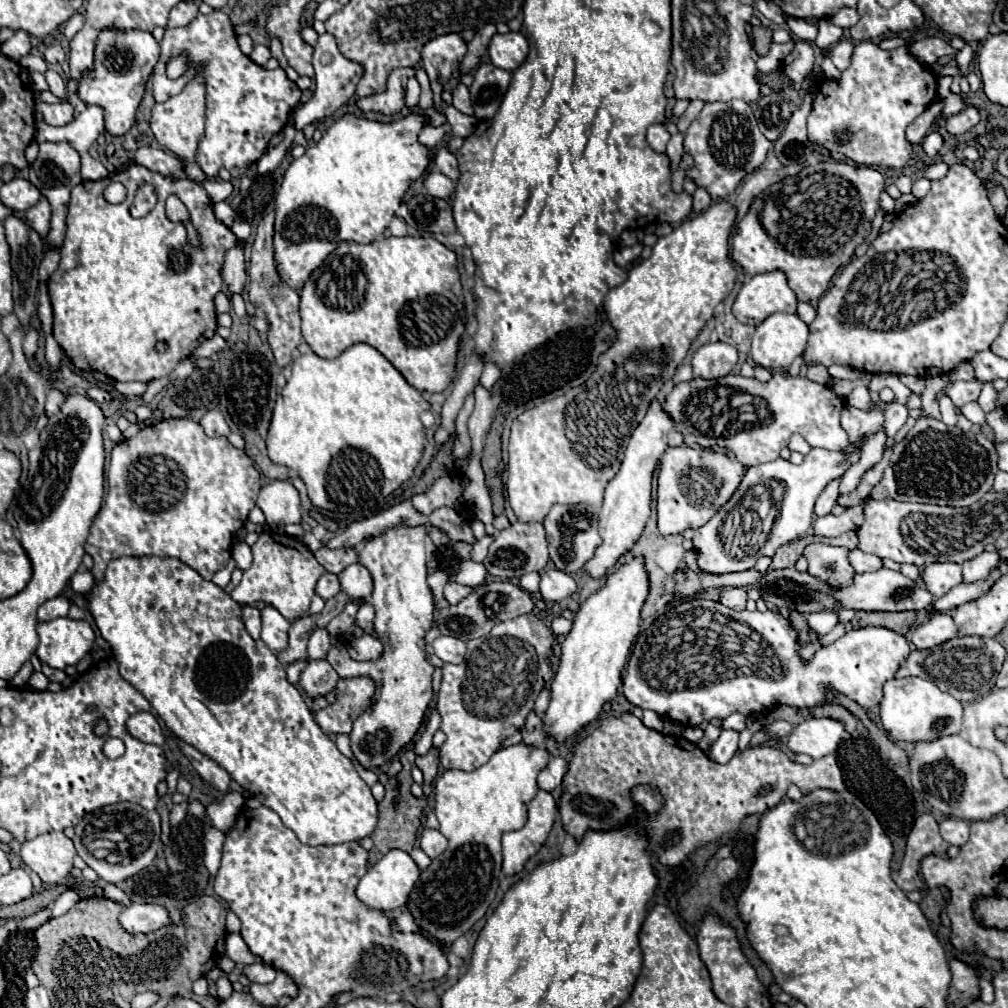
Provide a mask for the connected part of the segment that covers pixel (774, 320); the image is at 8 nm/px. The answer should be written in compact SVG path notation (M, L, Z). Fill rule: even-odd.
M773 313L755 329L751 357L757 365L777 371L803 355L807 337L809 327L797 313Z

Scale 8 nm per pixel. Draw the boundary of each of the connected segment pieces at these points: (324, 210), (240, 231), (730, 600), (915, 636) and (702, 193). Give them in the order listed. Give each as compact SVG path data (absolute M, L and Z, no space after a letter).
M409 113L397 123L375 123L355 115L343 115L333 121L323 133L319 143L313 143L303 157L295 159L289 169L275 198L275 261L279 269L279 279L301 293L307 277L327 259L329 253L341 241L371 243L377 235L383 235L389 227L395 211L401 205L401 199L409 185L419 179L427 165L429 153L417 141L417 133L423 127L423 117L419 113Z
M235 221L235 225L231 227L231 231L235 233L235 237L237 239L241 239L241 241L247 241L247 237L251 235L251 223L249 221Z
M725 587L719 595L719 603L727 605L735 611L741 611L741 609L745 609L745 603L747 603L747 591L739 589L739 587Z
M935 613L927 623L919 625L911 633L911 641L917 649L933 649L943 641L957 637L957 625L949 613Z
M697 187L697 191L695 191L695 195L693 195L693 211L695 213L701 213L701 211L705 211L709 205L711 205L711 195L707 193L707 189L703 189L703 187Z

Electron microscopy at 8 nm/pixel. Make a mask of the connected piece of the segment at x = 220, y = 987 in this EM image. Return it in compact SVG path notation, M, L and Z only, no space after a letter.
M221 975L221 977L217 979L217 997L223 1001L223 999L231 997L231 993L233 993L233 987L231 987L229 977L227 977L227 975Z

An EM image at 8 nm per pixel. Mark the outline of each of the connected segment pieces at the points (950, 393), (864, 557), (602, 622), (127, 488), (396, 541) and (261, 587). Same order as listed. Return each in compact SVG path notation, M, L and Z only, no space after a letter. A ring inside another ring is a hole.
M975 379L973 381L957 381L957 383L951 383L943 391L943 395L947 395L953 401L953 405L959 409L961 405L965 405L969 401L975 401L979 397L981 387L983 385L979 381L975 381Z
M853 549L849 553L849 561L851 561L851 565L855 567L857 573L871 573L871 571L883 567L883 561L879 557L869 555L869 553L863 553L861 549Z
M639 555L639 557L633 557L629 563L619 565L617 571L607 575L605 585L581 603L581 607L575 615L573 627L571 627L569 635L565 637L565 641L561 643L561 663L559 663L557 673L553 677L551 703L549 703L549 709L545 711L545 717L543 717L547 735L551 735L563 743L569 735L577 733L583 725L597 719L603 703L615 697L617 685L621 685L621 671L627 665L627 657L631 653L631 647L641 631L639 621L641 621L641 609L647 601L647 595L649 595L649 573L645 569L643 557Z
M163 419L151 427L143 427L133 439L129 441L121 441L113 447L111 453L111 463L109 463L109 471L107 471L107 495L105 495L105 503L101 505L99 517L95 517L87 543L85 543L85 551L93 557L95 565L91 569L95 583L103 581L105 577L105 569L107 563L119 557L147 557L147 555L155 555L155 557L175 557L179 561L183 561L185 565L189 565L191 569L195 569L205 581L211 581L213 573L223 569L229 563L231 557L231 543L233 543L233 535L245 525L249 511L255 507L255 497L261 489L261 475L255 469L251 457L247 457L245 451L235 449L225 437L207 437L203 433L203 427L199 423L193 423L191 419Z
M395 527L379 537L371 537L365 541L363 551L359 553L359 563L365 565L373 577L373 595L371 603L375 607L375 635L383 639L385 653L379 661L357 661L355 671L381 671L377 675L377 693L373 697L373 705L357 717L353 723L353 729L349 733L351 737L351 749L353 755L359 759L359 763L365 769L375 769L383 765L387 759L395 757L407 743L413 741L417 735L429 703L433 699L431 689L431 675L433 665L427 661L427 645L425 645L425 633L433 627L433 611L435 611L435 597L427 585L427 531L425 527Z
M261 531L255 545L251 545L251 551L253 563L243 571L243 579L233 589L231 597L241 605L269 603L289 621L303 617L315 593L315 581L325 573L323 565L317 563L315 555L299 539L273 531Z

